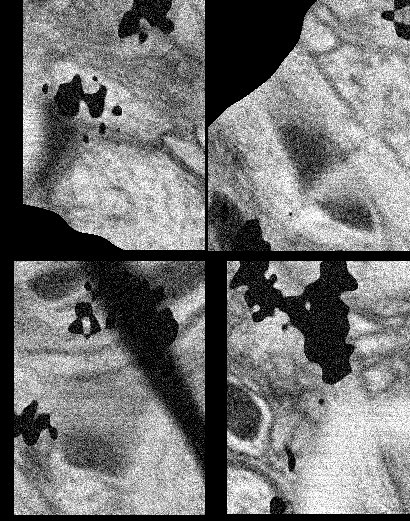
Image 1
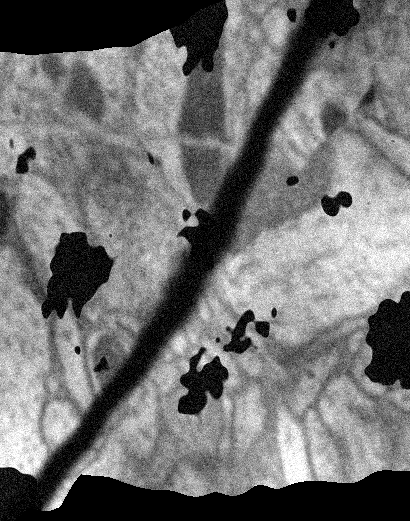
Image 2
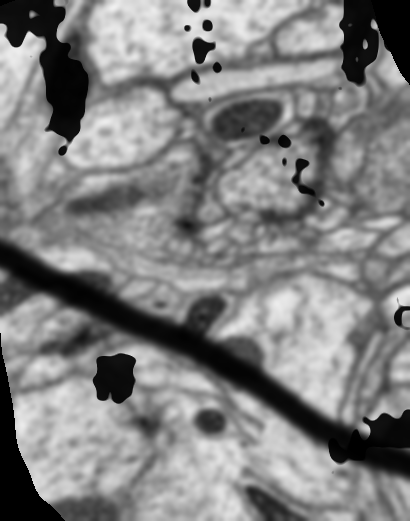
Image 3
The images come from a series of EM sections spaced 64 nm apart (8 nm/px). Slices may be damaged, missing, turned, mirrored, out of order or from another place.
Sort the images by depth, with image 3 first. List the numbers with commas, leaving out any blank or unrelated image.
3, 2, 1

